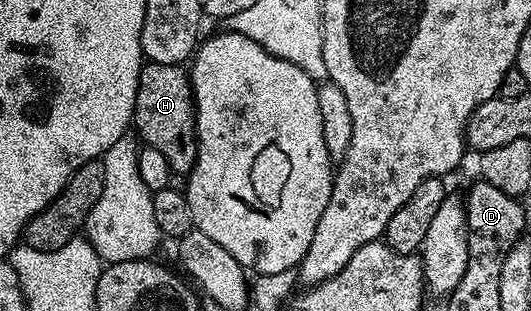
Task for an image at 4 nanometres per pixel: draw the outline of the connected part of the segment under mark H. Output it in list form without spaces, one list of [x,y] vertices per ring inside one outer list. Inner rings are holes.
[[[155,61],[143,64],[136,87],[132,129],[142,145],[156,147],[156,151],[164,155],[171,173],[189,174],[194,165],[194,114],[194,94],[190,88],[190,75],[182,65],[165,65]]]

